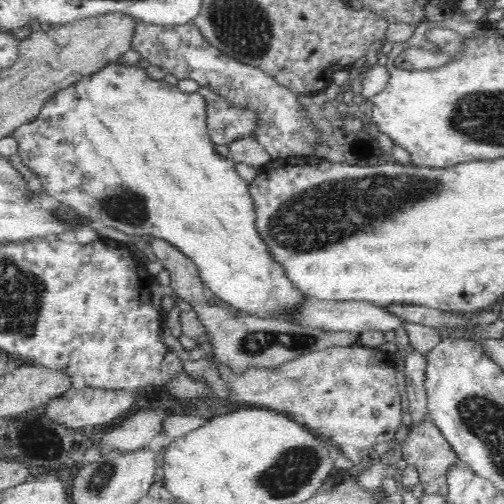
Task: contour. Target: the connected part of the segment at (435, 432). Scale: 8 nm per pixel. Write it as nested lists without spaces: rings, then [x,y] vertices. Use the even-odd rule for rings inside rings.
[[[428,412],[424,418],[409,427],[408,437],[401,443],[403,459],[407,464],[413,464],[419,472],[419,480],[423,486],[423,492],[437,492],[446,496],[448,492],[446,472],[450,464],[456,464],[459,456],[454,452],[452,445],[446,440],[441,430],[434,424]]]

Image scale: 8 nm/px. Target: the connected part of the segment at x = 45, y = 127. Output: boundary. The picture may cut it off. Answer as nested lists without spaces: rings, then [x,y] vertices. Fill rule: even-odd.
[[[115,59],[114,62],[107,63],[100,70],[78,79],[78,82],[55,91],[42,104],[42,110],[30,122],[14,130],[12,136],[18,140],[18,155],[22,158],[24,166],[28,166],[34,174],[38,175],[44,192],[59,200],[62,206],[72,208],[77,214],[85,216],[90,221],[104,222],[106,226],[112,226],[112,228],[132,234],[132,236],[150,234],[156,238],[163,238],[195,263],[203,285],[210,296],[216,296],[228,306],[237,309],[239,313],[260,318],[280,319],[280,315],[294,309],[299,302],[305,300],[306,297],[287,281],[282,266],[271,258],[266,244],[258,237],[258,231],[254,229],[254,205],[251,204],[250,191],[248,191],[249,183],[238,174],[236,161],[233,158],[225,158],[216,153],[215,142],[211,139],[207,129],[206,99],[200,92],[184,93],[178,85],[174,86],[164,82],[164,79],[149,78],[145,68],[140,68],[137,63],[120,65],[118,59]]]

